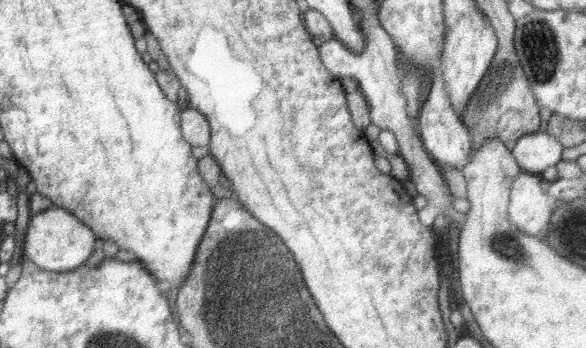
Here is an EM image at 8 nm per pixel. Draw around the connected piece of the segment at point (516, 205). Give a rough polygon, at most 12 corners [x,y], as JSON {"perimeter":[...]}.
{"perimeter":[[541,175],[512,182],[508,217],[526,235],[544,239],[555,210]]}

